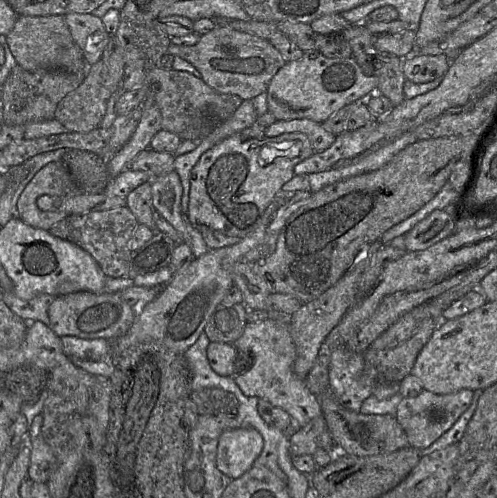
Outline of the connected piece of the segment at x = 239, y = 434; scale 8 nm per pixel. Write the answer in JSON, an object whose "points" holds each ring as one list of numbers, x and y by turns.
{"points":[[252,427,224,431,217,447,217,468,232,480,251,469,263,450,263,438]]}

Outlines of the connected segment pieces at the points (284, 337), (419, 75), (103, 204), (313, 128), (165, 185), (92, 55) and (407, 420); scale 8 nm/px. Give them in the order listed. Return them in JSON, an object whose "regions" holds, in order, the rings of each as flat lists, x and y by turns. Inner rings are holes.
{"regions":[[[272,319,247,323,243,334,233,345,237,352,250,353,254,357,254,364,248,371,234,376,234,381,244,395,267,400,273,406,283,409,300,427,322,414,318,397,310,392,306,380,293,371,296,349,290,324]],[[410,55,402,61,402,71,413,83,421,84,444,76,450,67,450,59,440,55]],[[80,193,66,197,42,195,37,199,37,206,42,211,63,211,68,216,82,215,126,206,126,198,108,196,105,193]],[[310,119,276,121,266,128,264,136,271,138,291,132,308,136,315,153,328,149,336,140,336,136,327,131,322,124]],[[176,171,153,177,151,180,152,203,158,211,181,235,198,258,210,249,200,231,194,227,182,212,183,186]],[[69,13,65,21,74,41,81,48,88,66,102,59,111,35,95,14]],[[423,389,417,396,403,397,397,406,395,418,405,432,409,445,423,450,453,426,469,408,472,399,473,390,470,389,461,389,451,394,435,394]]]}

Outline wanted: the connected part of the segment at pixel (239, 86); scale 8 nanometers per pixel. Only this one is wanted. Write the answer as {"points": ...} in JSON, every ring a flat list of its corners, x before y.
{"points":[[217,26,201,35,199,41,192,46,171,43,167,53,191,63,201,73,203,81,217,92,239,96,243,101,253,100,267,92,272,78,287,63,267,39,226,26]]}

